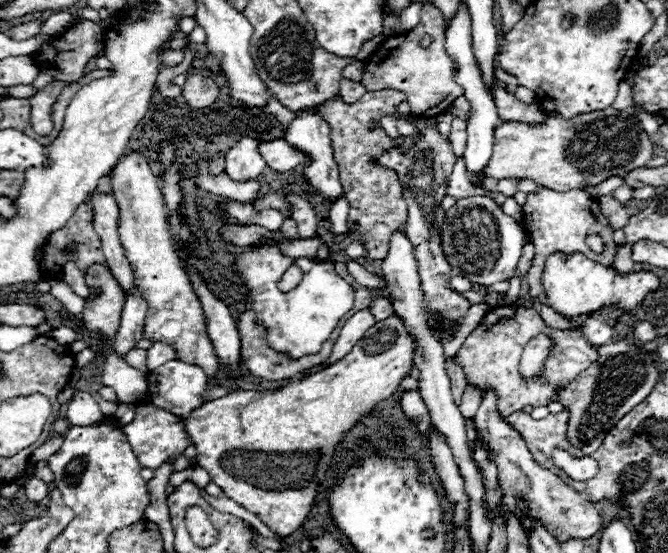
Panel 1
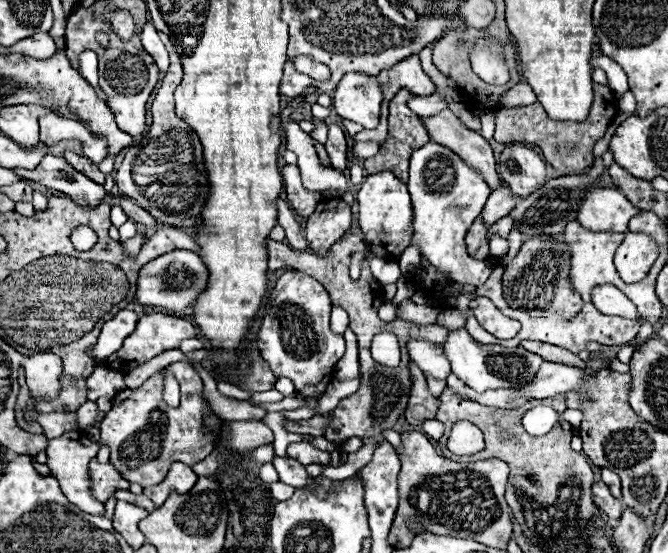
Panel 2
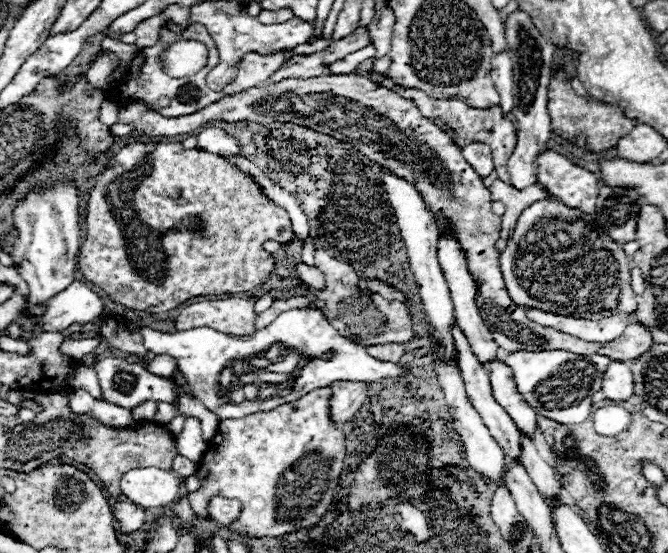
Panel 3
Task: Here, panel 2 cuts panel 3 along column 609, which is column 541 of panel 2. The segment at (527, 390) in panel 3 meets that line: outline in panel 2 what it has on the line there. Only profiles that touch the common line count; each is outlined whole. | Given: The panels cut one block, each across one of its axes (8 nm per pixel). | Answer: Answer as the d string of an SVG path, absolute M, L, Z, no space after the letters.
M464 328L454 330L448 334L448 340L444 344L446 356L452 364L452 372L470 388L476 392L486 392L486 390L496 390L496 388L516 388L520 384L530 382L536 372L540 370L544 358L538 354L532 354L524 348L504 348L496 344L480 344L468 336Z

